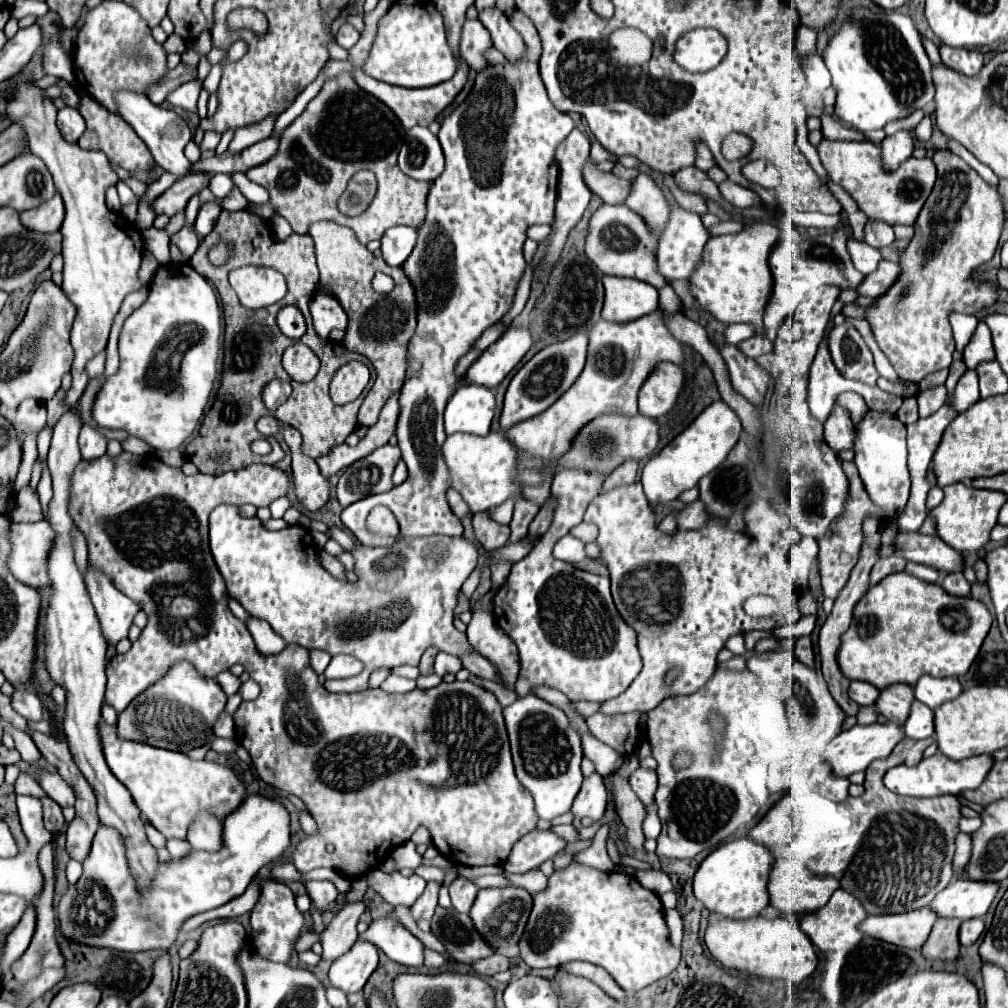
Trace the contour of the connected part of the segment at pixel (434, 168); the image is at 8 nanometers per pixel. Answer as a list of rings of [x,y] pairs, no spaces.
[[[413,127],[405,135],[405,143],[399,153],[399,167],[413,179],[435,181],[443,173],[443,149],[427,127]]]

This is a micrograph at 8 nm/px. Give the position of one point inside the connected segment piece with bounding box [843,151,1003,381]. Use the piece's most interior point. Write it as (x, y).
(956, 231)

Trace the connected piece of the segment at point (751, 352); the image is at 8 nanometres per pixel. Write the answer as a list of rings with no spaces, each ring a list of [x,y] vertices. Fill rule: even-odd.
[[[753,335],[753,337],[745,339],[745,341],[741,341],[737,347],[739,347],[747,357],[755,359],[755,357],[759,357],[759,355],[769,353],[769,351],[773,349],[773,343],[771,343],[765,335]]]

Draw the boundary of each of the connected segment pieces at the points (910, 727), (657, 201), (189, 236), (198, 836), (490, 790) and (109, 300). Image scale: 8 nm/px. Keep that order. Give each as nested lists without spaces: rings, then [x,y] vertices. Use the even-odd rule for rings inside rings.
[[[913,701],[909,719],[905,721],[905,735],[911,739],[927,739],[933,735],[933,711],[921,701]]]
[[[639,173],[631,181],[631,191],[629,191],[627,199],[625,199],[625,205],[635,209],[637,213],[641,213],[645,217],[645,221],[657,233],[663,231],[663,227],[665,227],[665,223],[669,219],[669,213],[671,213],[671,205],[667,203],[663,191],[645,173]]]
[[[183,227],[183,229],[179,229],[175,235],[171,235],[171,243],[175,243],[181,251],[183,251],[183,255],[189,259],[195,251],[197,251],[197,245],[199,245],[199,239],[197,239],[197,235],[195,235],[195,231],[191,229],[191,227]]]
[[[199,813],[189,829],[187,841],[191,843],[193,849],[199,851],[219,851],[223,847],[221,833],[223,833],[223,823],[217,817],[209,813]]]
[[[121,451],[117,457],[109,457],[107,453],[101,455],[95,461],[79,461],[79,465],[75,467],[73,475],[71,475],[71,489],[69,489],[69,515],[75,521],[75,525],[81,529],[81,533],[87,539],[89,545],[89,565],[93,565],[95,569],[99,569],[101,573],[105,573],[111,583],[127,597],[131,597],[133,601],[137,601],[141,605],[141,609],[149,615],[149,623],[143,629],[143,633],[139,635],[139,639],[131,645],[131,649],[123,655],[115,655],[105,669],[107,675],[107,691],[105,691],[105,703],[111,705],[117,713],[121,713],[129,701],[133,701],[133,697],[137,697],[137,693],[145,691],[151,681],[157,681],[165,669],[169,667],[169,663],[177,661],[177,659],[185,659],[189,663],[193,663],[197,667],[197,671],[204,677],[216,678],[221,671],[229,670],[235,663],[241,663],[245,667],[245,671],[251,675],[253,681],[257,681],[263,689],[263,693],[255,699],[255,701],[243,701],[239,705],[239,709],[235,711],[233,719],[235,719],[235,733],[239,739],[239,745],[245,747],[249,745],[249,755],[251,761],[259,773],[259,777],[277,787],[283,789],[287,793],[297,795],[299,799],[305,801],[307,809],[311,811],[313,819],[317,821],[319,833],[317,835],[307,835],[295,849],[293,853],[293,865],[301,871],[307,873],[311,869],[317,867],[331,867],[337,869],[345,875],[365,875],[371,871],[371,867],[377,867],[387,853],[393,847],[403,845],[405,841],[411,839],[413,831],[419,825],[425,825],[431,833],[431,839],[435,843],[435,847],[439,849],[441,855],[445,855],[447,859],[455,859],[455,863],[461,865],[503,865],[513,849],[513,845],[529,831],[535,829],[539,817],[535,813],[535,805],[533,805],[533,797],[529,791],[525,791],[525,787],[517,781],[515,777],[515,769],[513,769],[513,761],[511,761],[511,751],[509,751],[509,739],[507,739],[507,729],[505,729],[505,721],[503,721],[503,707],[499,705],[499,701],[495,699],[495,695],[491,691],[487,691],[485,687],[473,683],[473,681],[453,681],[453,683],[439,683],[437,687],[431,689],[413,689],[409,693],[385,693],[383,689],[375,689],[373,691],[365,691],[365,693],[329,693],[325,687],[321,687],[321,683],[317,681],[317,673],[313,671],[311,663],[309,663],[309,651],[301,645],[293,645],[289,643],[281,653],[277,655],[261,655],[255,649],[255,641],[249,633],[249,629],[245,627],[243,621],[239,621],[231,609],[227,607],[227,589],[225,589],[225,581],[221,577],[221,573],[215,567],[209,543],[207,543],[207,519],[209,513],[217,507],[217,505],[245,505],[251,503],[255,507],[269,507],[271,501],[287,495],[287,491],[291,489],[291,479],[289,473],[275,467],[275,465],[263,465],[263,463],[251,463],[239,471],[227,471],[223,475],[203,475],[197,473],[199,477],[189,477],[185,475],[181,469],[177,467],[169,467],[163,461],[157,459],[155,453],[147,453],[147,455],[133,455],[127,451]],[[333,843],[335,845],[335,853],[327,853],[325,845]]]
[[[21,71],[17,75],[13,75],[9,79],[9,87],[7,91],[11,93],[7,97],[7,115],[13,123],[21,125],[29,137],[29,147],[31,153],[41,157],[47,165],[47,169],[53,175],[57,193],[61,195],[63,203],[65,203],[65,221],[61,225],[61,233],[63,233],[63,259],[65,259],[65,267],[63,267],[63,291],[69,295],[69,299],[77,305],[77,317],[73,323],[73,331],[71,331],[71,345],[75,349],[75,359],[71,365],[70,373],[72,375],[71,387],[65,395],[65,403],[69,407],[73,407],[79,397],[83,395],[83,391],[87,387],[89,377],[85,373],[85,365],[89,359],[93,359],[99,351],[105,349],[107,345],[107,337],[109,337],[109,329],[113,323],[113,317],[117,315],[121,301],[125,299],[127,293],[131,291],[139,291],[145,287],[145,283],[139,279],[137,271],[141,265],[141,255],[143,255],[143,241],[139,231],[135,229],[130,221],[128,221],[120,212],[111,215],[111,211],[105,205],[105,191],[115,185],[119,181],[117,173],[111,169],[109,159],[105,157],[105,153],[101,151],[85,151],[79,145],[69,145],[67,141],[63,141],[57,125],[55,125],[55,117],[57,117],[57,107],[53,105],[51,97],[43,97],[43,89],[39,89],[33,81],[23,79]]]

